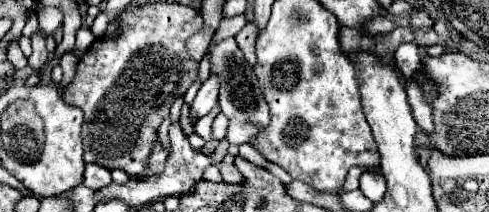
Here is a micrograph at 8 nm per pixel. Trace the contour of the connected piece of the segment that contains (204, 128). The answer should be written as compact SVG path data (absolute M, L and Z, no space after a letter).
M216 107L216 109L212 109L212 113L208 113L206 117L202 117L200 121L196 121L194 131L196 131L200 137L204 137L204 141L210 141L210 139L212 139L210 129L212 129L212 121L214 121L214 117L216 117L218 113L220 113L220 109Z

